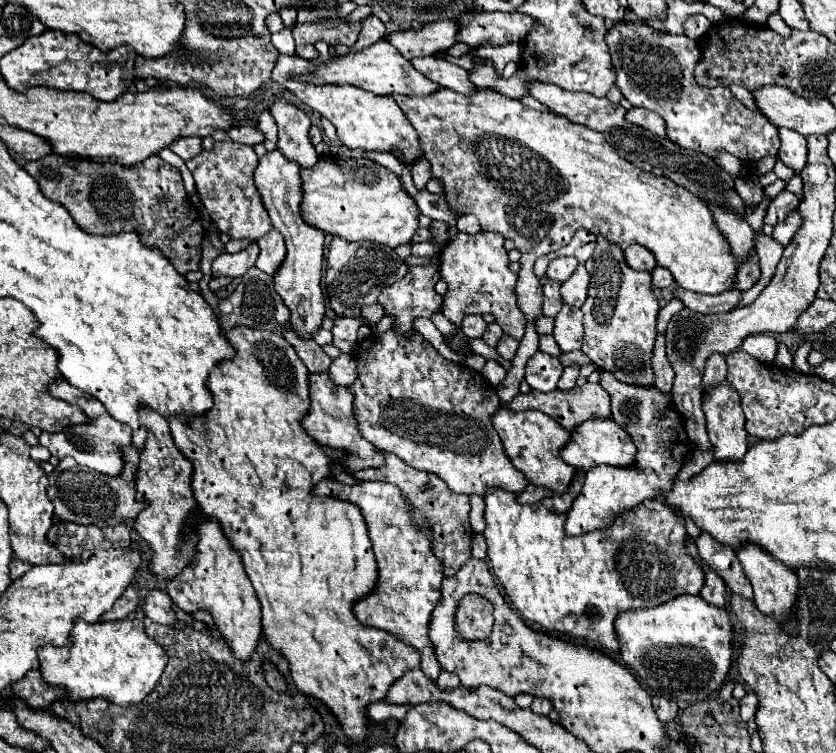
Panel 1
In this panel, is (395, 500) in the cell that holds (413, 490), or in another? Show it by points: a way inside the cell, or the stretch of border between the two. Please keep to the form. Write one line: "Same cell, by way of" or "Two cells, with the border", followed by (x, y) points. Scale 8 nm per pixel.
Two cells, with the border (361, 481), (387, 482), (398, 486), (404, 493), (404, 496), (406, 496), (406, 500), (413, 506), (415, 521), (419, 524), (429, 524), (433, 542)

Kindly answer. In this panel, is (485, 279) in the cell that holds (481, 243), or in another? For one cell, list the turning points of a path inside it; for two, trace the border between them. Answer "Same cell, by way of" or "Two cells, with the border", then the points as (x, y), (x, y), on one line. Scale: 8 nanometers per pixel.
Same cell, by way of (487, 275)

